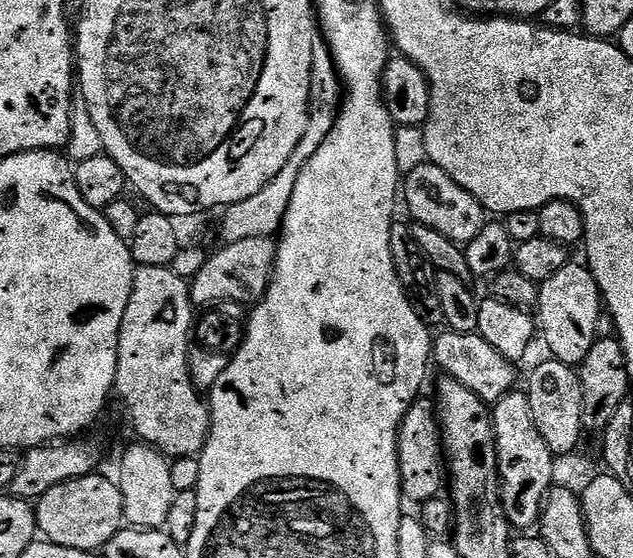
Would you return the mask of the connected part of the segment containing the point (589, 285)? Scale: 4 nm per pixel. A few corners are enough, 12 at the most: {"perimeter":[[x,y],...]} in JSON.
{"perimeter":[[569,261],[539,284],[547,354],[578,365],[596,344],[598,281]]}

